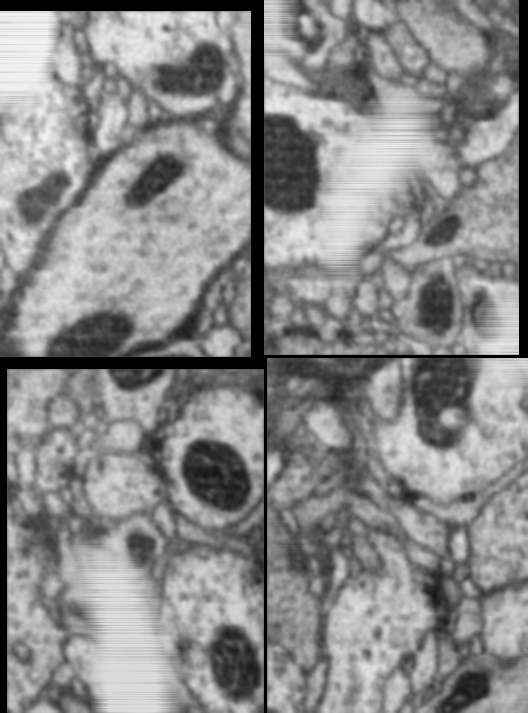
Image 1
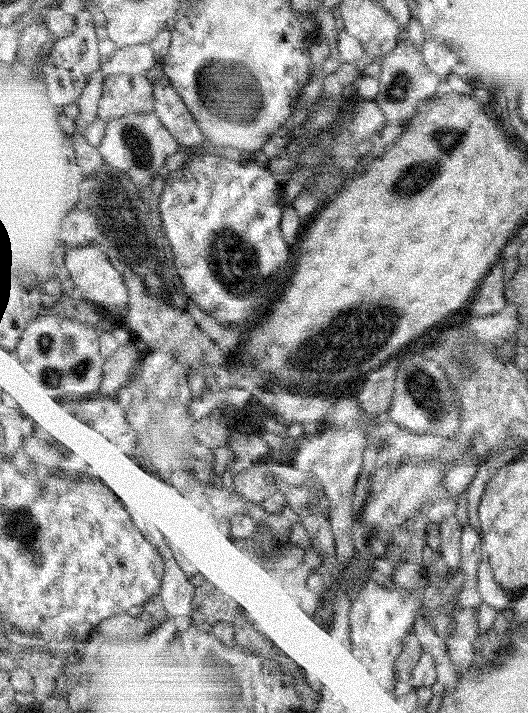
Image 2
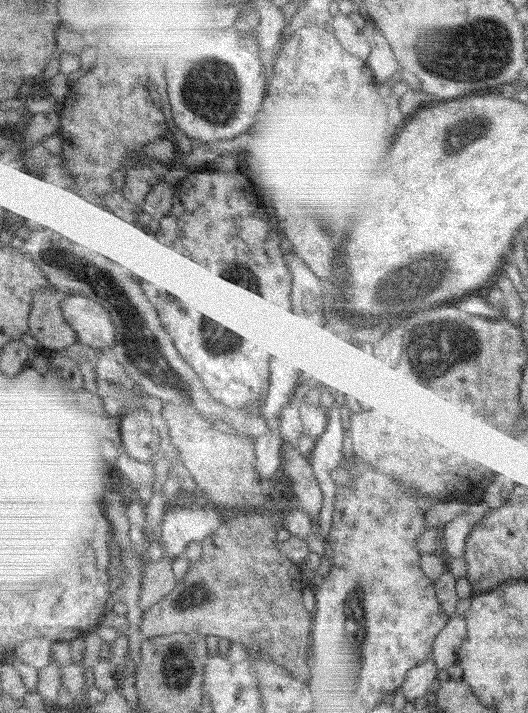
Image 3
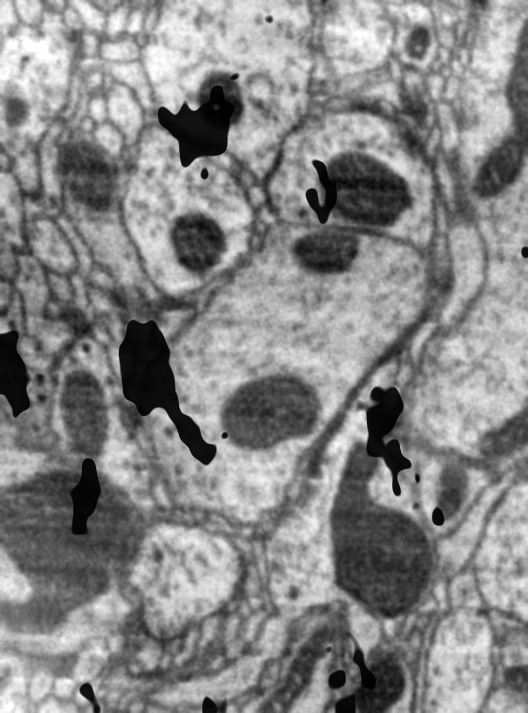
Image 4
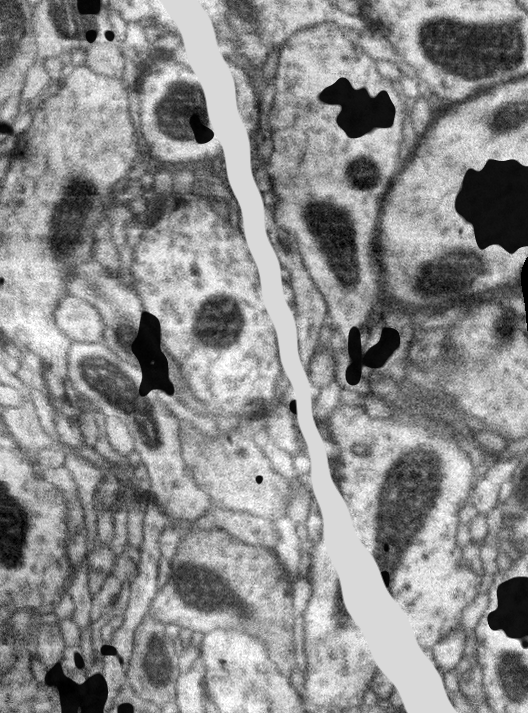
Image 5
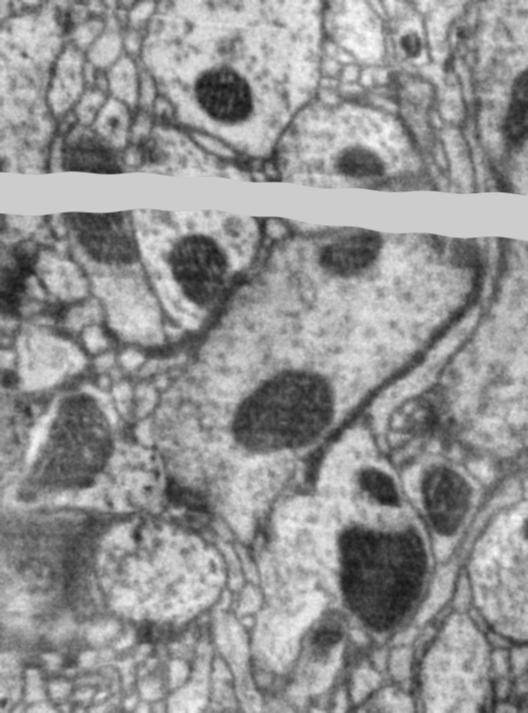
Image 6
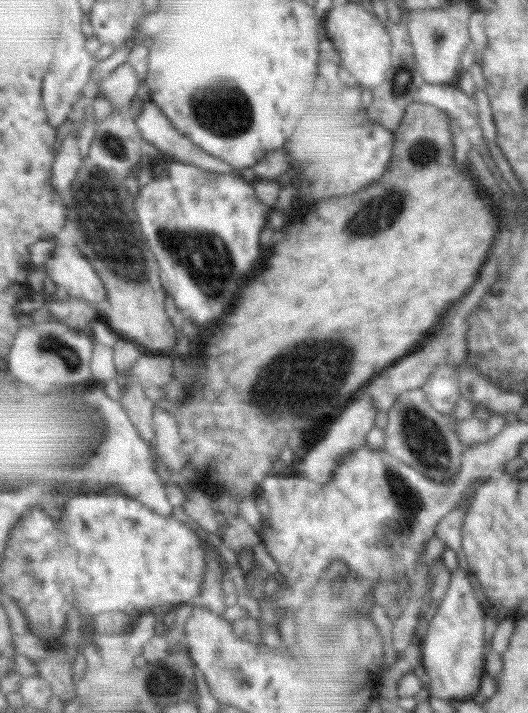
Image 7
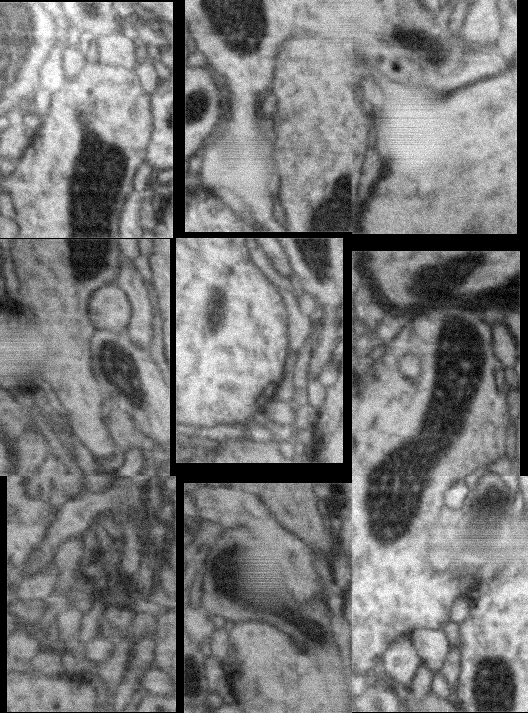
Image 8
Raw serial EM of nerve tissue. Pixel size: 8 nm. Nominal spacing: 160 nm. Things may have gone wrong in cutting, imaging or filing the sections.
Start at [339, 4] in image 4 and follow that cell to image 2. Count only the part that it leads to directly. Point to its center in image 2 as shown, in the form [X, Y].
[379, 33]

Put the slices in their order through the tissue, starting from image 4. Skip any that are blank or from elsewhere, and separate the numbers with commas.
4, 6, 7, 2, 1, 3, 5, 8

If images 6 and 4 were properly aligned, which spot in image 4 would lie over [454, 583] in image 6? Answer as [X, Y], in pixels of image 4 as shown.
[455, 559]

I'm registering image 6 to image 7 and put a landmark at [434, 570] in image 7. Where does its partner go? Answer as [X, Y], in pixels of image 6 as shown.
[433, 594]

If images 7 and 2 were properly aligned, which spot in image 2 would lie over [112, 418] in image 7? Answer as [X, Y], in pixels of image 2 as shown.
[123, 406]

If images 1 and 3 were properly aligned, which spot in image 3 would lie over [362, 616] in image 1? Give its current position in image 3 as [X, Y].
[350, 633]

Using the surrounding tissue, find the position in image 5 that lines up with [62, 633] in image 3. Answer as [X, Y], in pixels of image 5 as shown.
[58, 613]

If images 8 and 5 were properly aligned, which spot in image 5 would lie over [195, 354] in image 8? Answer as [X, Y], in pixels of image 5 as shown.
[190, 373]

